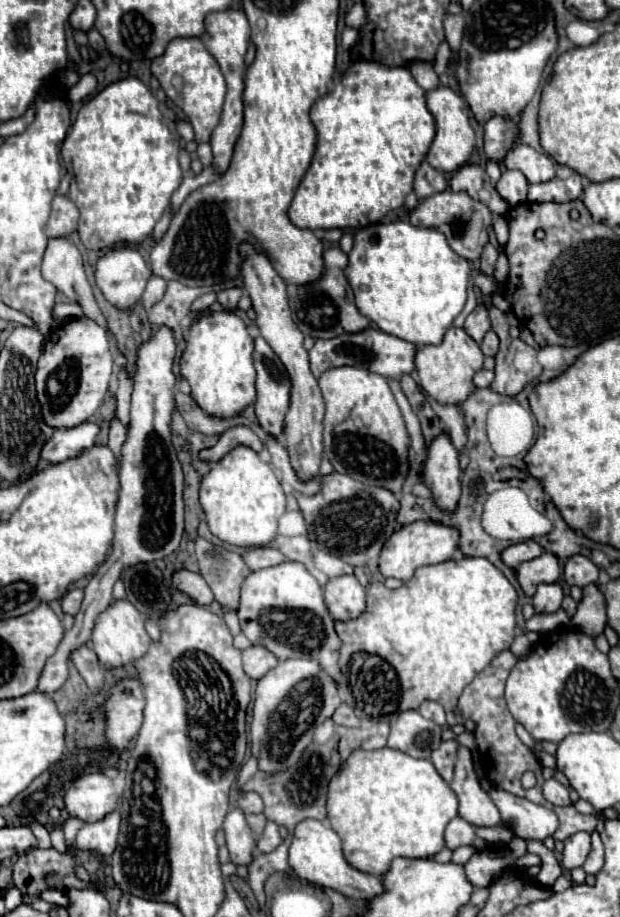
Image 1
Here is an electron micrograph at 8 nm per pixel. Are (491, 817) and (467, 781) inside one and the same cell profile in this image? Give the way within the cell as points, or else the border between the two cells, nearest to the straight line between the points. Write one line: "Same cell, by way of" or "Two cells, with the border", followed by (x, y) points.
Same cell, by way of (475, 803)

